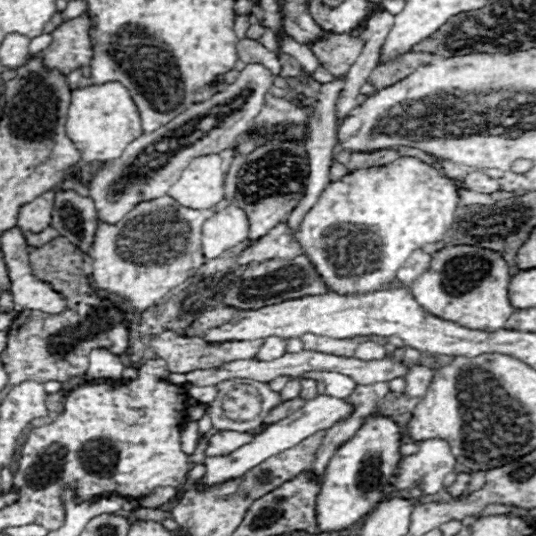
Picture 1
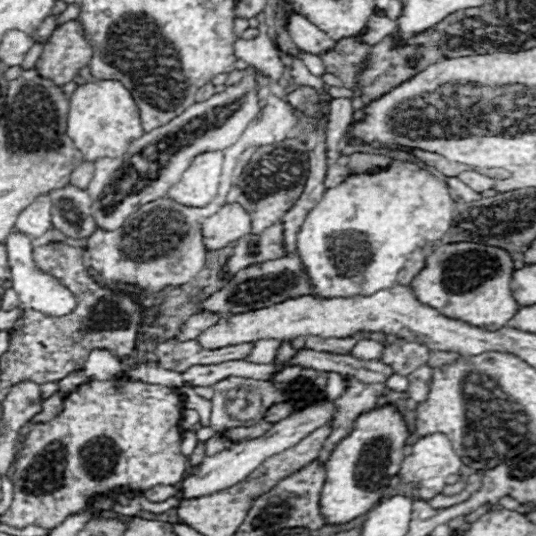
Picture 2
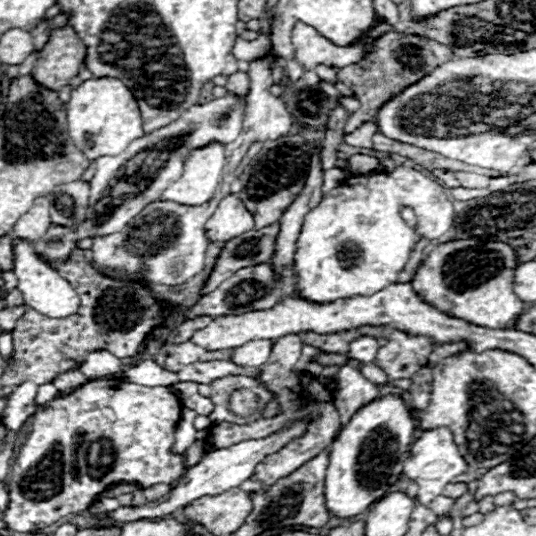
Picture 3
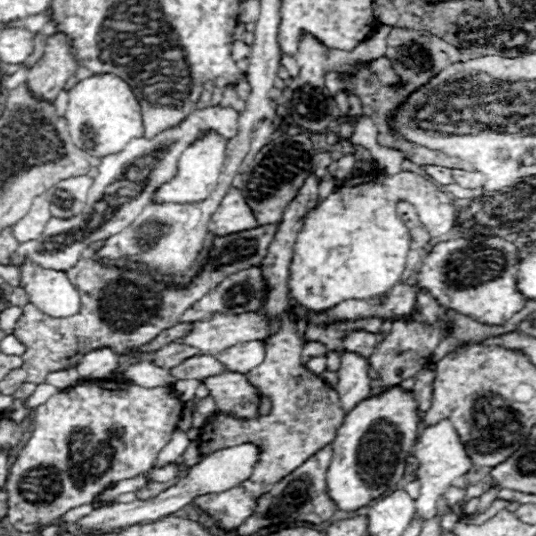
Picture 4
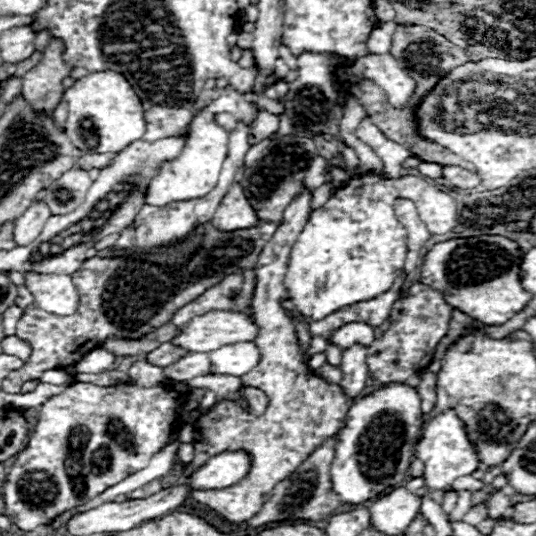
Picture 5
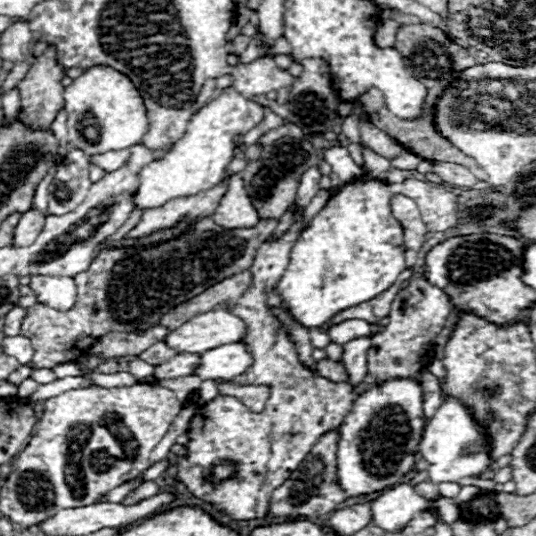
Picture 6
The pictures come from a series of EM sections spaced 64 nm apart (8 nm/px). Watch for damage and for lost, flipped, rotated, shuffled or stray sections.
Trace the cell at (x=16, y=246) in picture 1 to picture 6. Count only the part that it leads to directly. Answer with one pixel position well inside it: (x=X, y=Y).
(x=59, y=293)

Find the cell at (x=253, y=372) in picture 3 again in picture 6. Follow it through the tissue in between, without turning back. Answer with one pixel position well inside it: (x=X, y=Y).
(x=183, y=366)

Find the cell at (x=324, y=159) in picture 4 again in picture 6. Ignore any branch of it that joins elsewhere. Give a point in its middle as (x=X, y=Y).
(x=311, y=183)

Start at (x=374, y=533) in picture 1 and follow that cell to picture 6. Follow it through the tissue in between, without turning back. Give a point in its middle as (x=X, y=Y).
(x=392, y=512)

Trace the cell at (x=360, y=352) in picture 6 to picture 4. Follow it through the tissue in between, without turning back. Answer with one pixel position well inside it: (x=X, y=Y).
(x=353, y=385)

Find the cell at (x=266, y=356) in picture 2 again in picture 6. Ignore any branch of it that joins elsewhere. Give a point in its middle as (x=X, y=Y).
(x=230, y=361)

